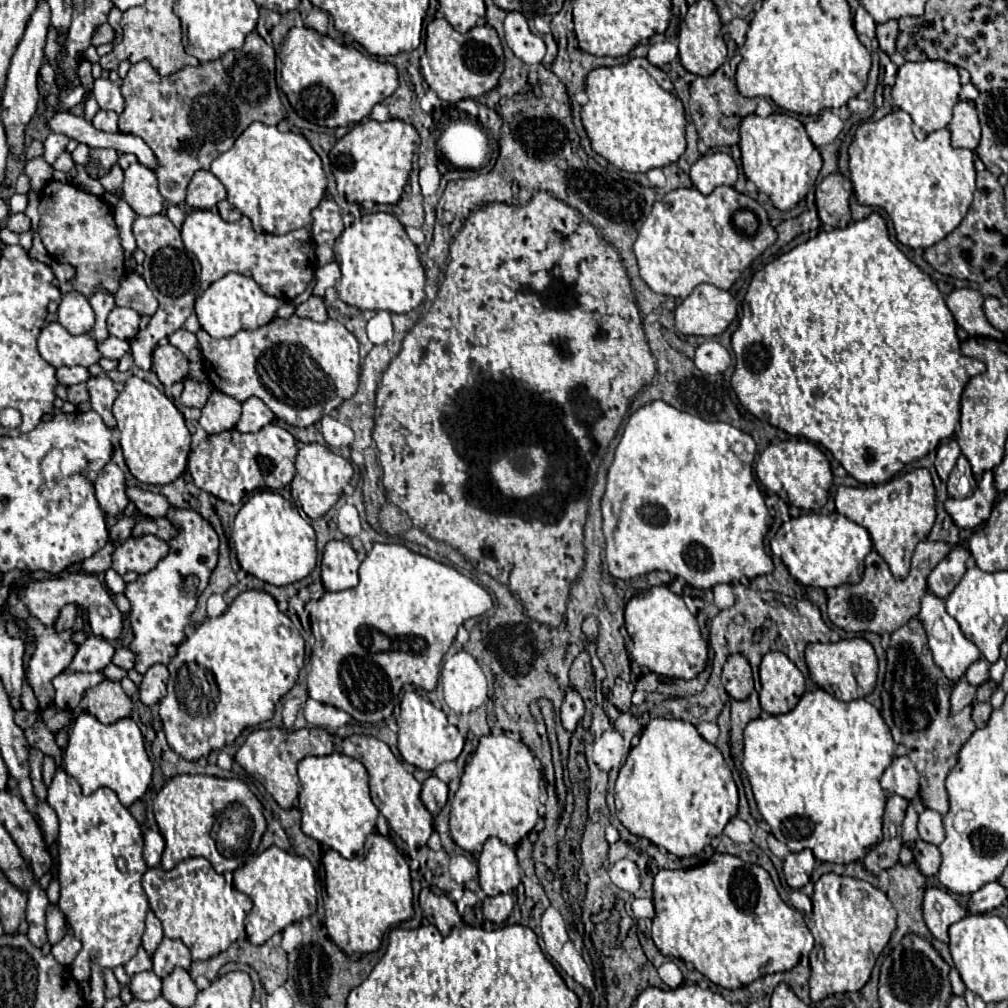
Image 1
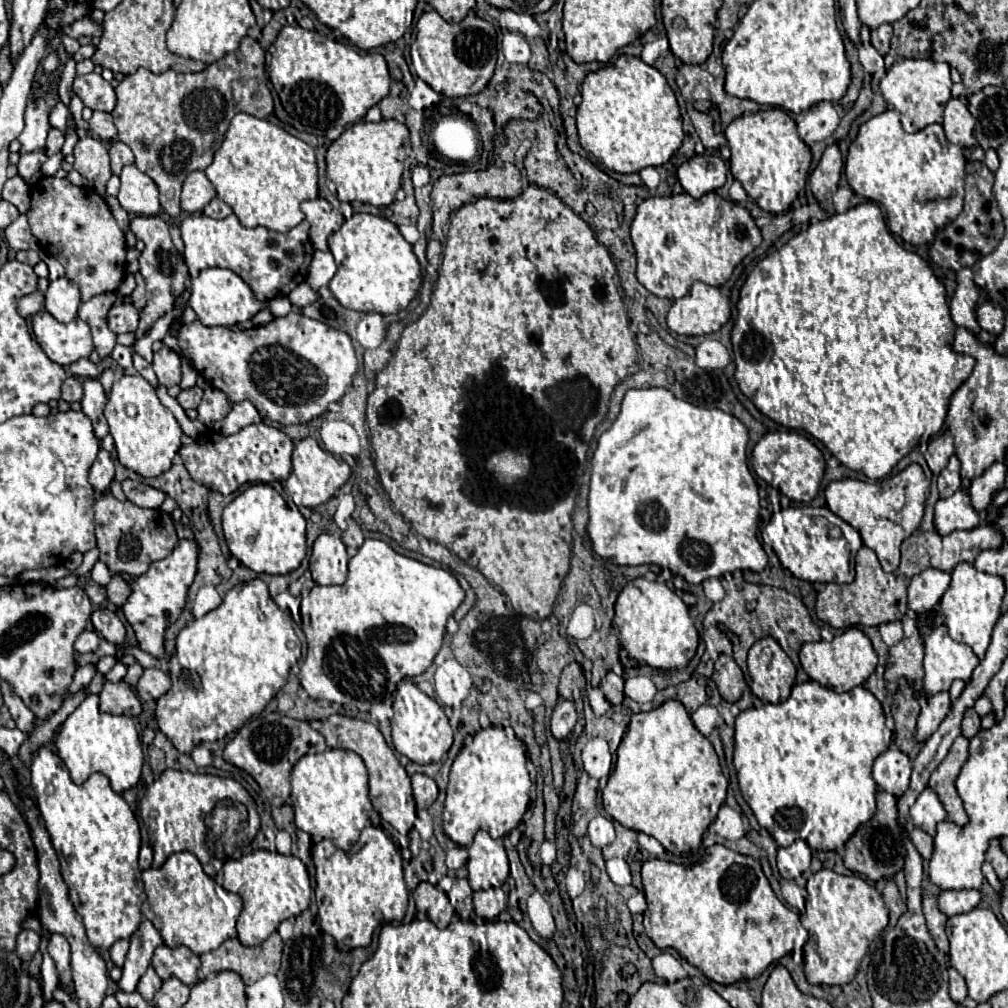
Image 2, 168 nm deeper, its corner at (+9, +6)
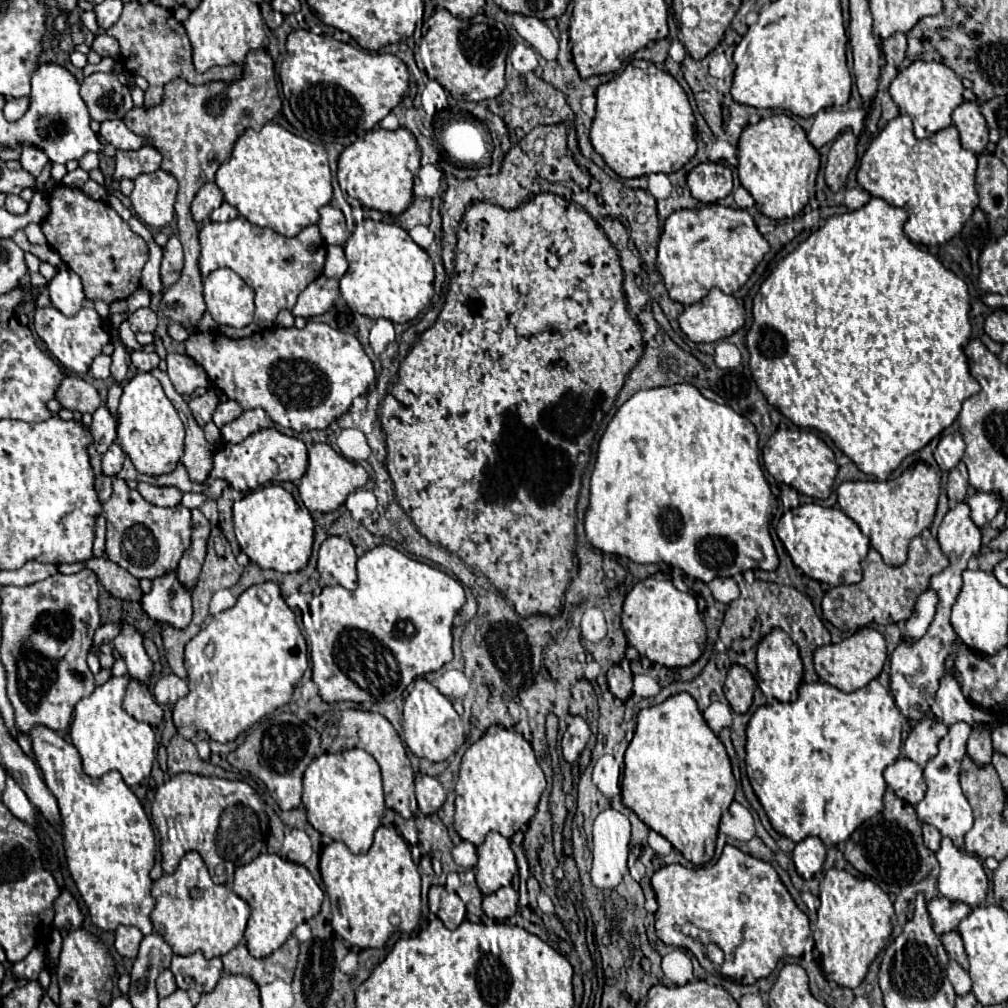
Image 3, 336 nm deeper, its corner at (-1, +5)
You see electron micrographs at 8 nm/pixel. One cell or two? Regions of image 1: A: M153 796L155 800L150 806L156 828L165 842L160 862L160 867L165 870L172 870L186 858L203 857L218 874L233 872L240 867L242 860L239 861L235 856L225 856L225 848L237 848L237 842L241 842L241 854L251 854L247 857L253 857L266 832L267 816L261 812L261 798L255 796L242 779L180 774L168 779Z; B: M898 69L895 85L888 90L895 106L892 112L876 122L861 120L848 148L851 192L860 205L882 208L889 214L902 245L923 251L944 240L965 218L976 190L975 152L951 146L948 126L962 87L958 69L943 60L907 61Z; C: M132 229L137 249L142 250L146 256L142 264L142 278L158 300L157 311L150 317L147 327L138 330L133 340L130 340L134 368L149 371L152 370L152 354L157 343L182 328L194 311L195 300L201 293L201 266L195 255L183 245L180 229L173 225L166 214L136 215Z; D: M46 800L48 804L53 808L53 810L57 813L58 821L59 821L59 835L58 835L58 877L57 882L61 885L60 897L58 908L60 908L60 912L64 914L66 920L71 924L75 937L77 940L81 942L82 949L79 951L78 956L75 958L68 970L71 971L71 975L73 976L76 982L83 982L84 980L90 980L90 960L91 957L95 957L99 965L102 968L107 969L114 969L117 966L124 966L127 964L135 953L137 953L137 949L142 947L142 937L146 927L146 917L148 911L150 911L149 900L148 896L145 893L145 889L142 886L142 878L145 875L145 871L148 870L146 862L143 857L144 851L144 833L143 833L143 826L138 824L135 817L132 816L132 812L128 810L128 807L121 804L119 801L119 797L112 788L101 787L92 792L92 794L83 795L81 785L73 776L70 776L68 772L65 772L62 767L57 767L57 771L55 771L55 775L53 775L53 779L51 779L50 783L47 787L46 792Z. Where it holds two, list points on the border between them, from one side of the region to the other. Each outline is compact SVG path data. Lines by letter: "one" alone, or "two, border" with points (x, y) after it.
A: one
B: two, border (894, 107), (908, 115), (911, 120), (911, 131), (919, 140), (935, 129), (947, 128)
C: one
D: one

